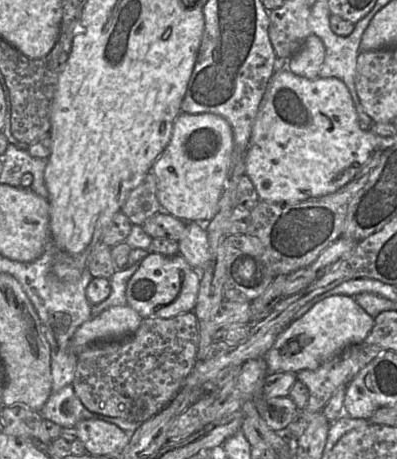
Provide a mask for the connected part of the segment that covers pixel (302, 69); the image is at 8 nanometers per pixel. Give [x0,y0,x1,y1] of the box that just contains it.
[287,35,325,79]

